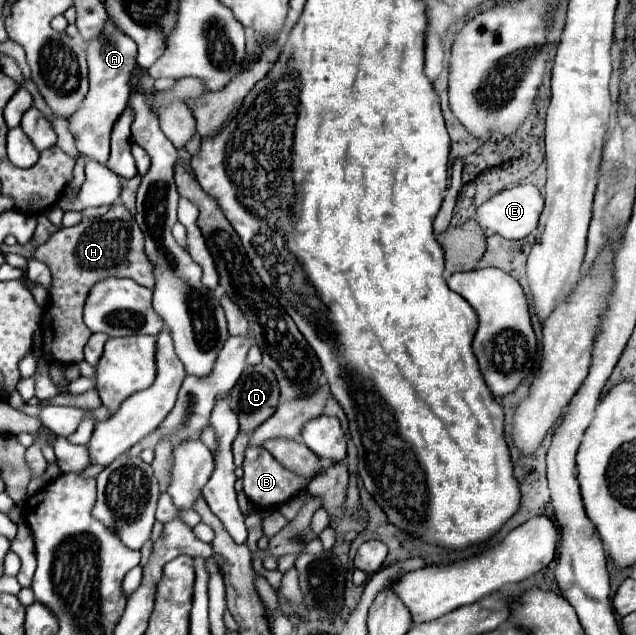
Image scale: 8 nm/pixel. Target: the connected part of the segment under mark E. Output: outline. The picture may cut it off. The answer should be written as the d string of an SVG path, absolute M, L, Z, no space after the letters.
M515 185L491 197L477 209L477 221L487 233L499 233L505 239L523 239L535 231L537 219L543 211L543 197L535 185Z

